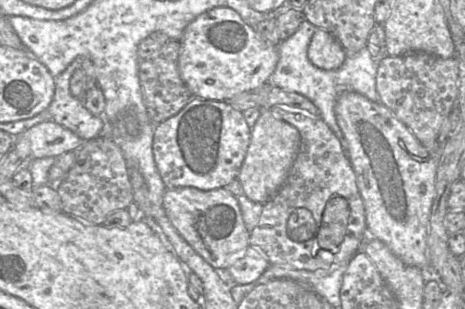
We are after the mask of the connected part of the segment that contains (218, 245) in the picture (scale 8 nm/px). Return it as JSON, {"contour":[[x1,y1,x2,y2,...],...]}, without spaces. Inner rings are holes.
{"contour":[[194,187,166,189,163,206,171,223,189,245,213,268,227,273,228,268,250,245,239,201,227,188,208,191]]}

